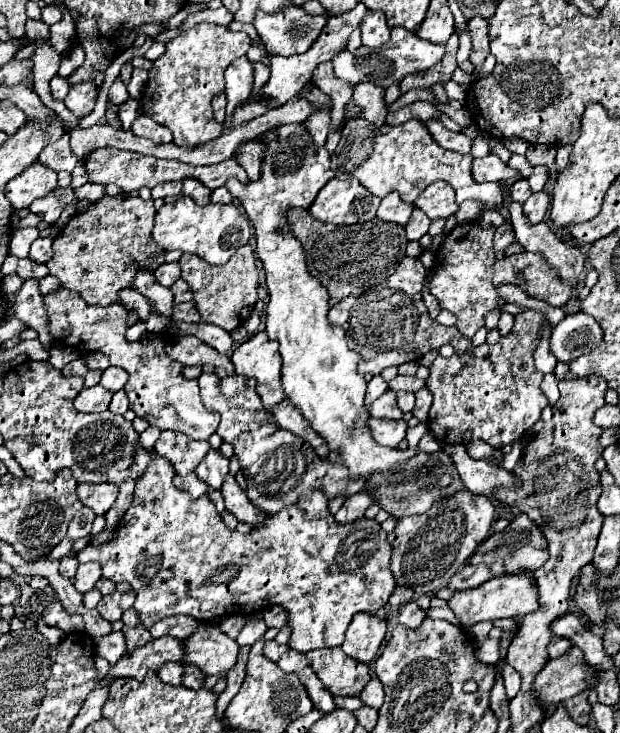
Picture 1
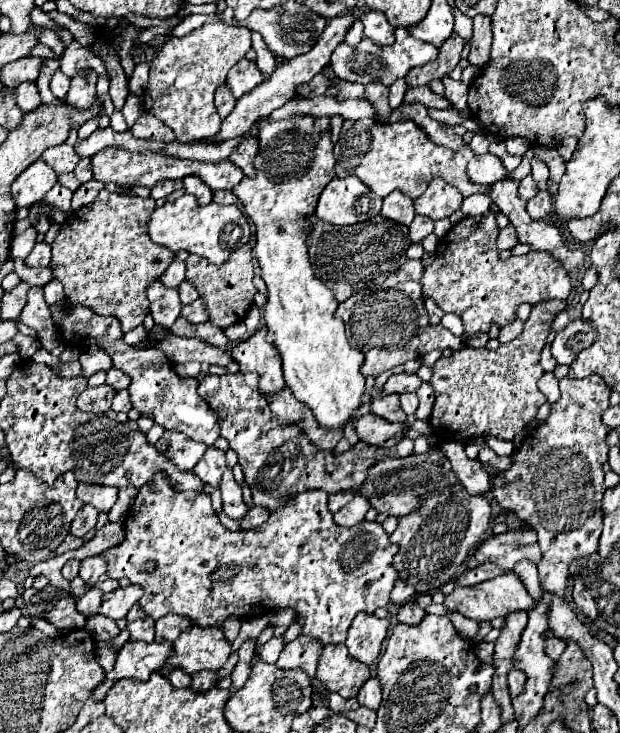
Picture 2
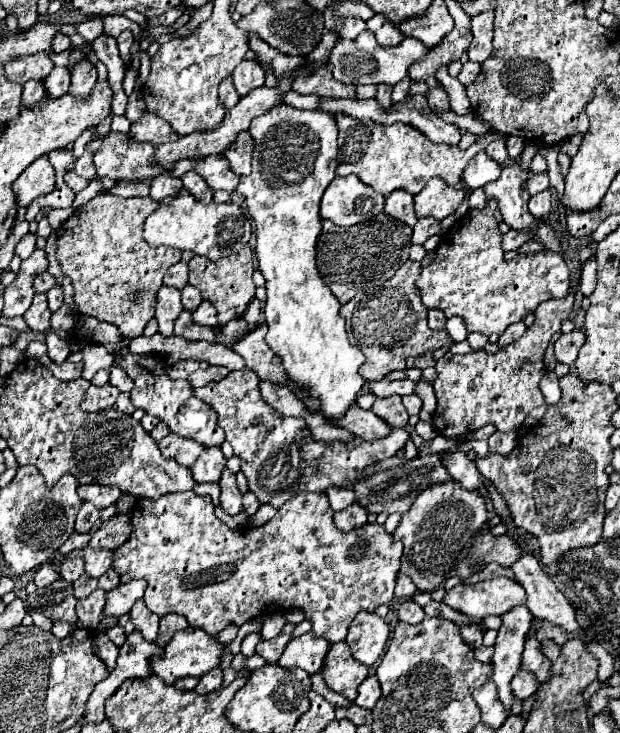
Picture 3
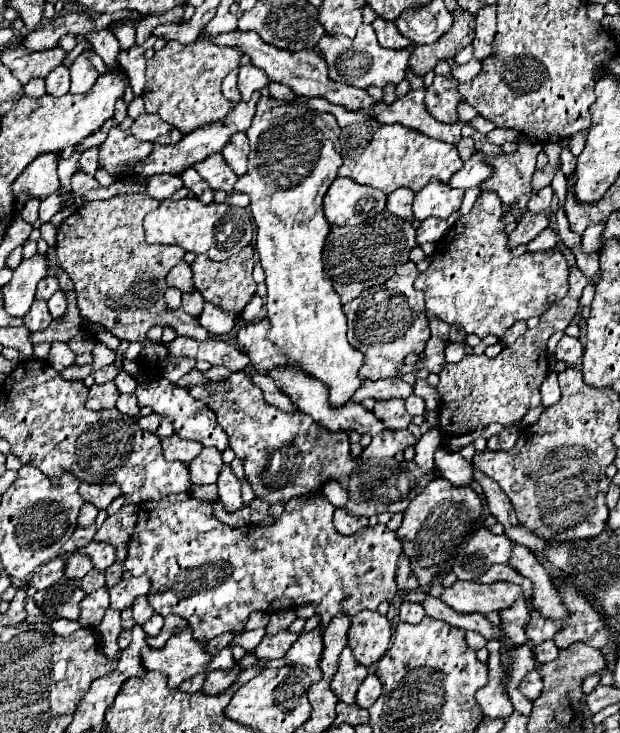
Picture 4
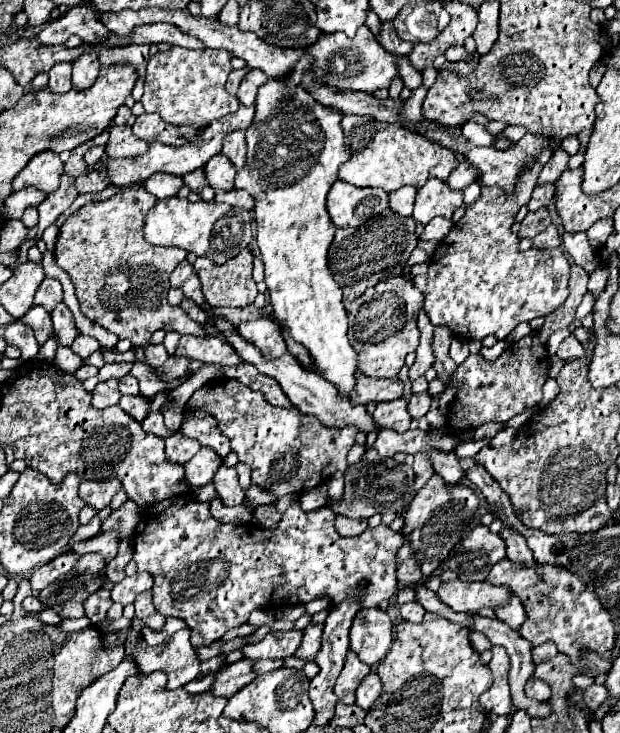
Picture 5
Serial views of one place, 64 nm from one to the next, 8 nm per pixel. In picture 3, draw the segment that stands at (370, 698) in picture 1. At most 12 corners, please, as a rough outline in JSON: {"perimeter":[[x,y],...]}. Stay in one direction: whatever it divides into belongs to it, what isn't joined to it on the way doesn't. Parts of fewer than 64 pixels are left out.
{"perimeter":[[368,676],[358,688],[356,706],[372,710],[380,698],[376,676]]}

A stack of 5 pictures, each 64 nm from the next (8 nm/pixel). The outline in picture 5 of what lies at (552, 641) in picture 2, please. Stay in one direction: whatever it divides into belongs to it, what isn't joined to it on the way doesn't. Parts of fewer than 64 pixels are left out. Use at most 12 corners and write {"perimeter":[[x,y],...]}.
{"perimeter":[[544,642],[532,648],[532,662],[542,662],[554,658],[558,650],[554,642]]}

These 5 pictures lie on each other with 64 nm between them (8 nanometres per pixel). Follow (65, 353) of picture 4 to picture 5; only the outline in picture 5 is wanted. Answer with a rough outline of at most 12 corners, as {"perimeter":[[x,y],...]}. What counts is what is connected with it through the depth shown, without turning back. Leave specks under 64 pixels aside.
{"perimeter":[[58,346],[56,366],[74,374],[82,366],[82,358],[70,348]]}

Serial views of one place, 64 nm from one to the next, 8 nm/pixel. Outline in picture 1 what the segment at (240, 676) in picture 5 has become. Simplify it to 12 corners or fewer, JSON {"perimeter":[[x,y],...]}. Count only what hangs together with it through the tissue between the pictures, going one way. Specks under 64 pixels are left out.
{"perimeter":[[184,666],[182,686],[200,690],[206,674],[196,666]]}

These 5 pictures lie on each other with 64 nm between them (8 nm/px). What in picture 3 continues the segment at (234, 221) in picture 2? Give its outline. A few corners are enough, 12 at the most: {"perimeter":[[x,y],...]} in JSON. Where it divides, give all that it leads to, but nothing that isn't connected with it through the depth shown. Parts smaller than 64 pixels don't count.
{"perimeter":[[192,194],[144,222],[152,246],[220,260],[252,236],[236,204]]}

